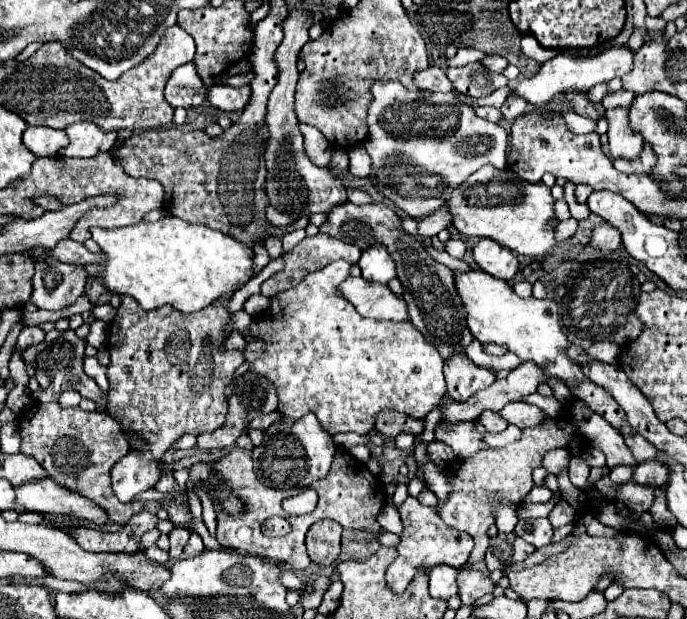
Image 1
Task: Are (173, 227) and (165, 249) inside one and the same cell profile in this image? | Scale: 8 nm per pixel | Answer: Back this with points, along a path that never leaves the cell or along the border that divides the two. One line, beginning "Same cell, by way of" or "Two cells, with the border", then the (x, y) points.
Same cell, by way of (168, 237)

